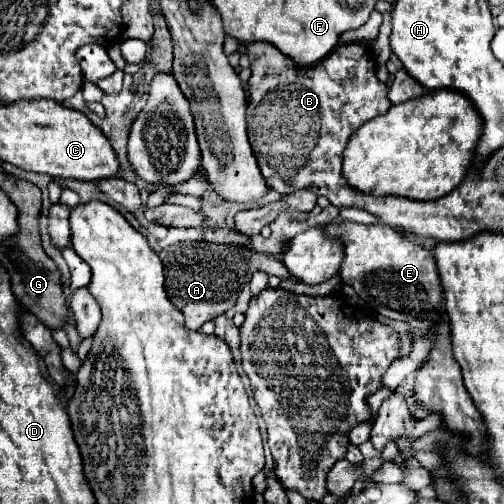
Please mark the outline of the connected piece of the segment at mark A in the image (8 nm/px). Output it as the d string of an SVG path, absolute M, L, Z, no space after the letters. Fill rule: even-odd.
M180 242L160 252L160 260L164 264L164 286L168 298L174 302L178 310L186 316L186 328L200 330L200 326L208 320L230 310L244 288L250 282L252 274L264 270L266 274L274 274L282 278L288 274L280 260L270 254L254 252L254 250L240 250L238 246L228 244L210 244L210 242Z

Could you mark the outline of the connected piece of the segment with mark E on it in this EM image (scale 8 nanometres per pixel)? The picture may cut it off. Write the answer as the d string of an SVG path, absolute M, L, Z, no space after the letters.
M336 216L334 220L320 224L320 228L328 238L336 238L344 246L344 260L338 270L342 284L352 286L356 294L378 314L392 320L404 320L414 334L410 356L404 360L394 360L390 370L384 374L382 388L394 390L396 384L420 368L428 350L432 348L428 330L434 328L438 320L438 308L442 306L442 284L438 278L436 262L432 254L414 238L408 238L400 230L386 224L366 226Z

